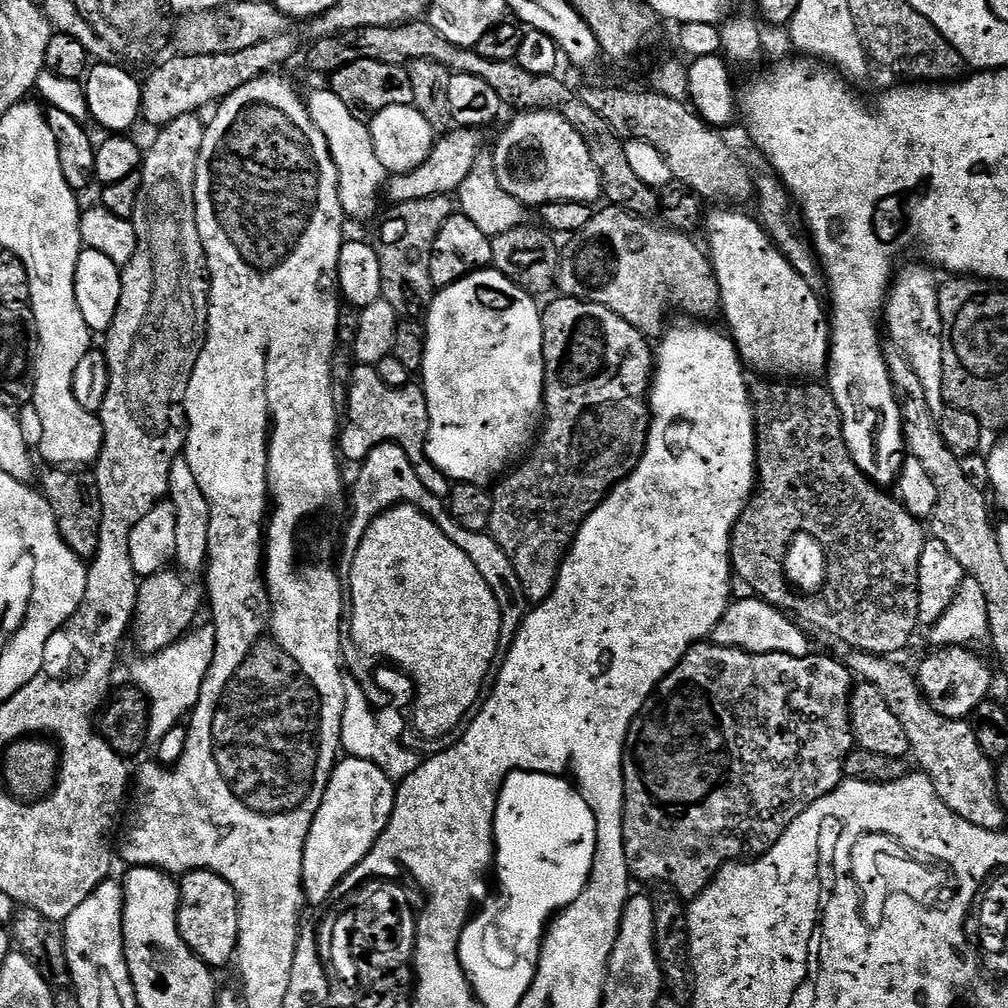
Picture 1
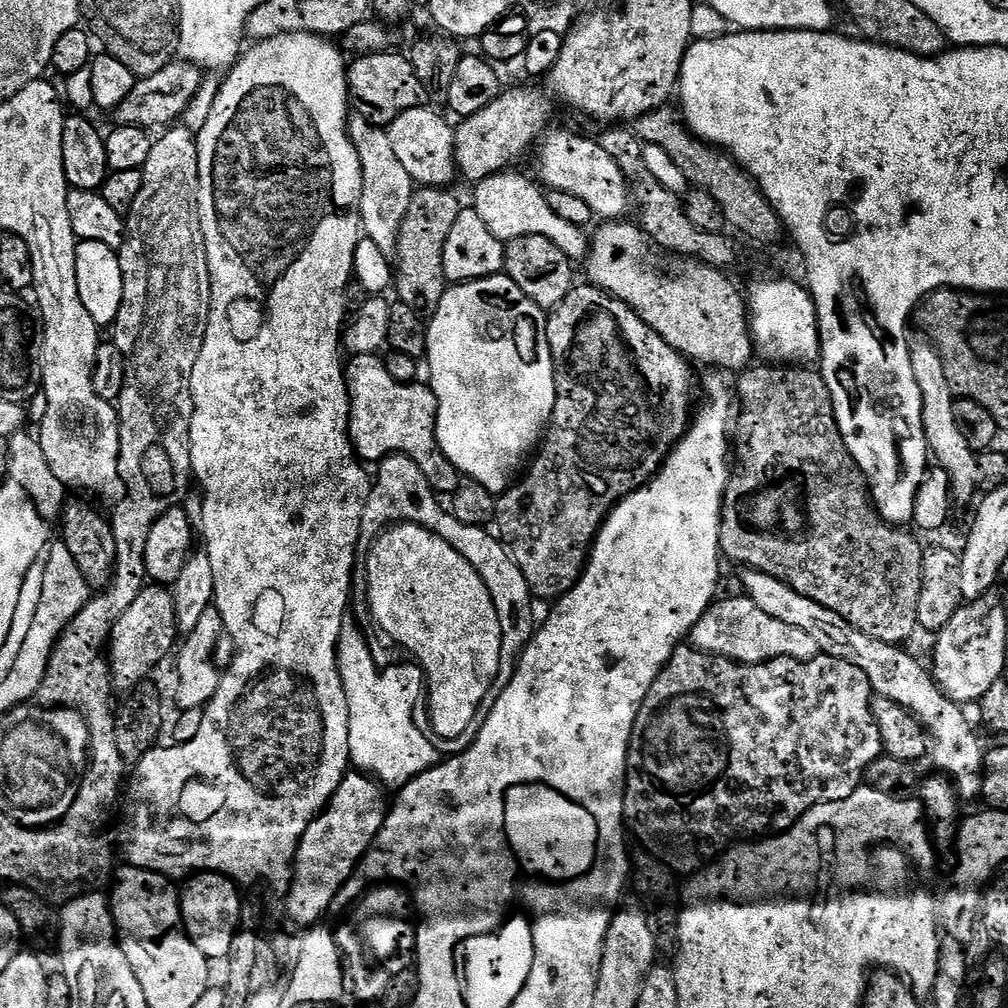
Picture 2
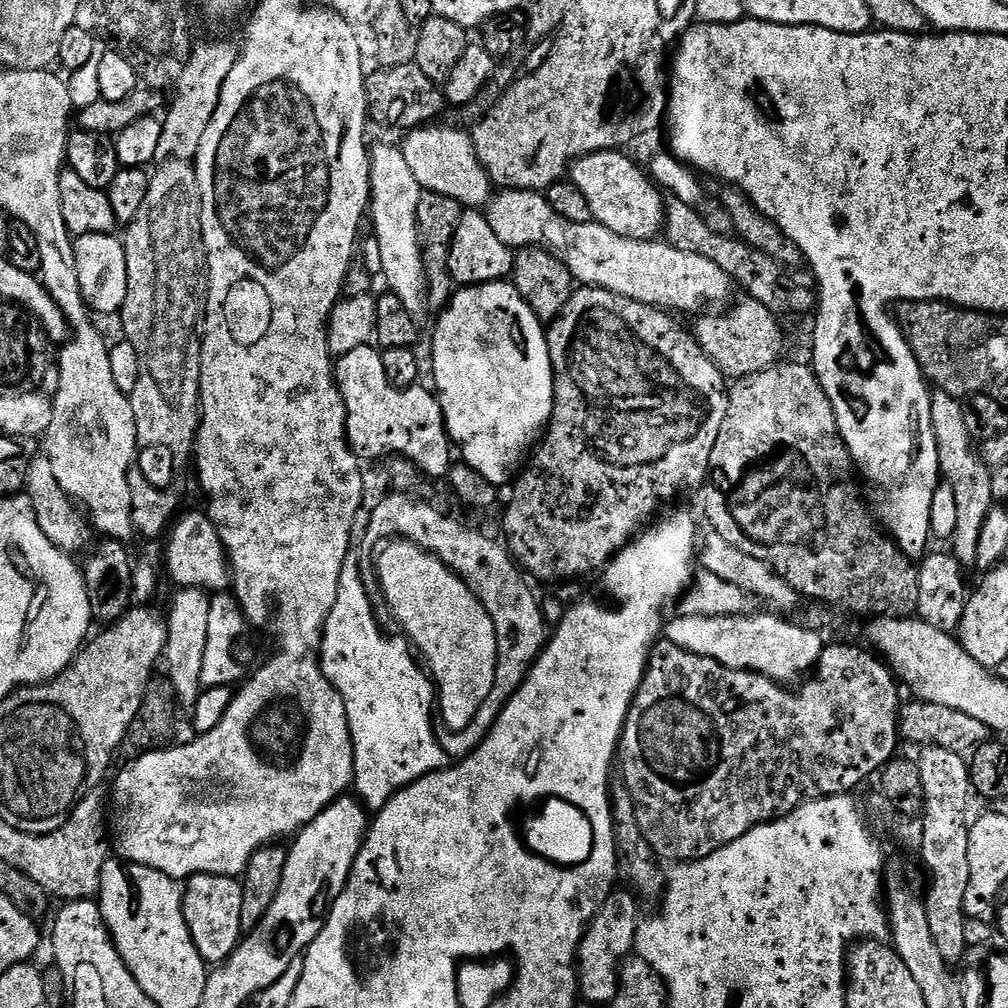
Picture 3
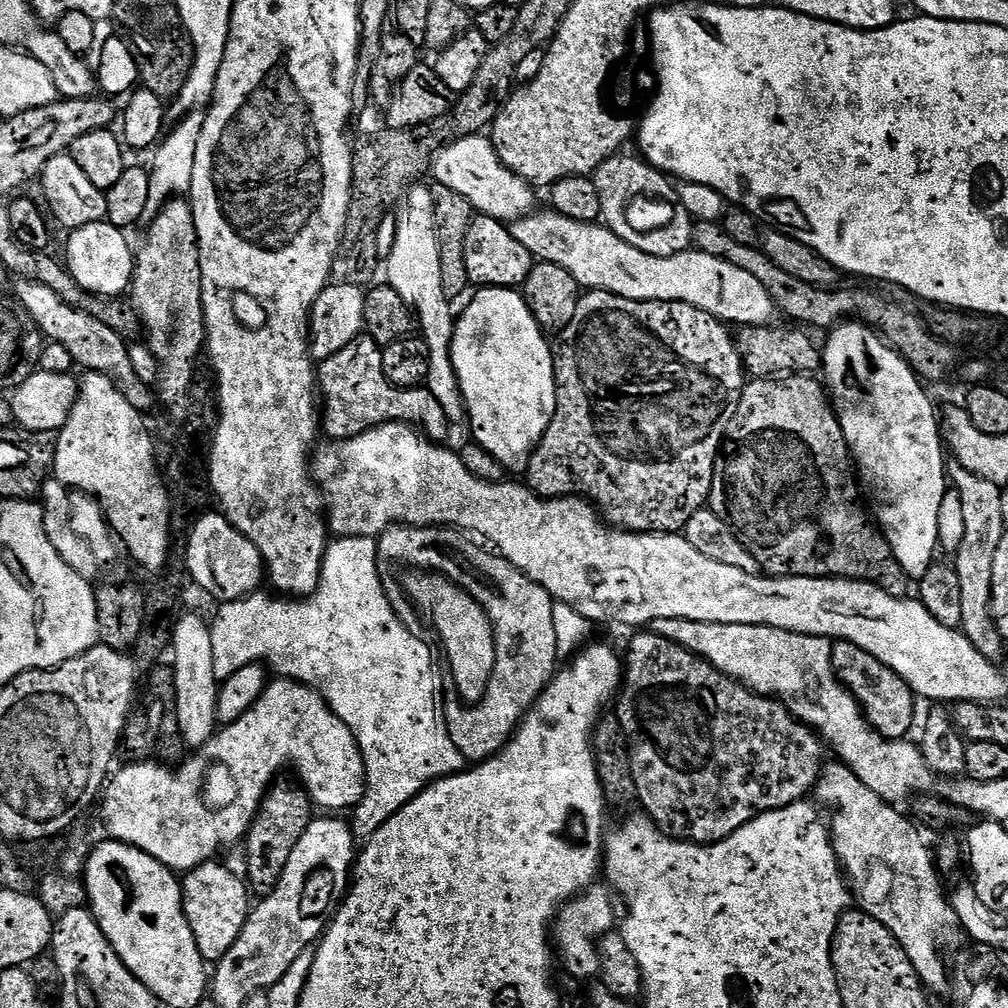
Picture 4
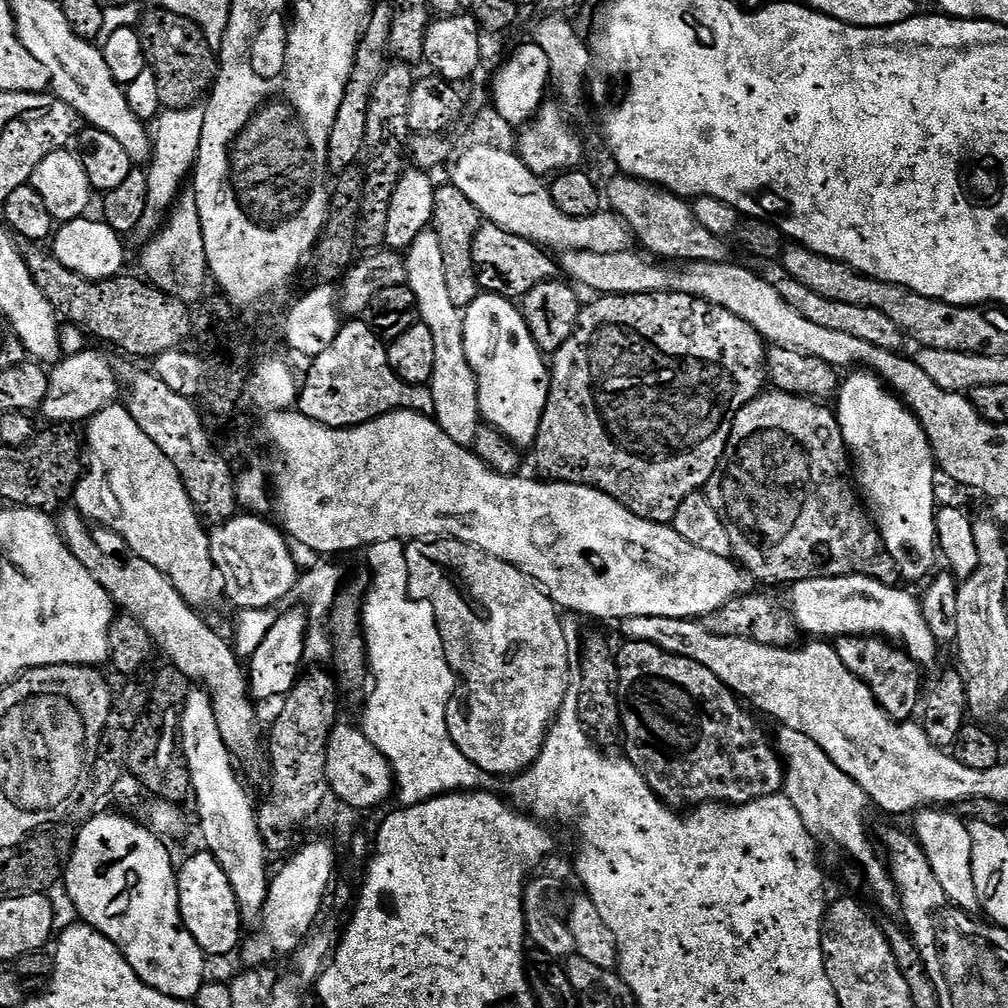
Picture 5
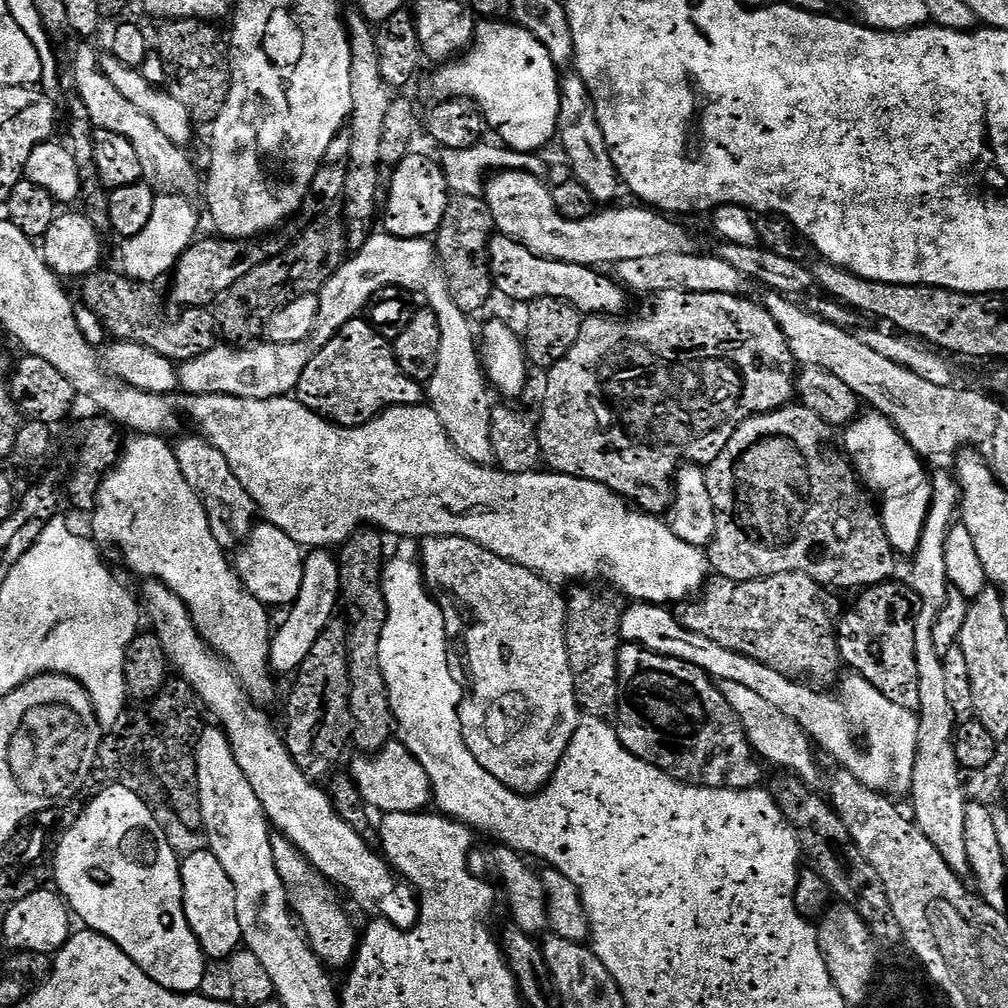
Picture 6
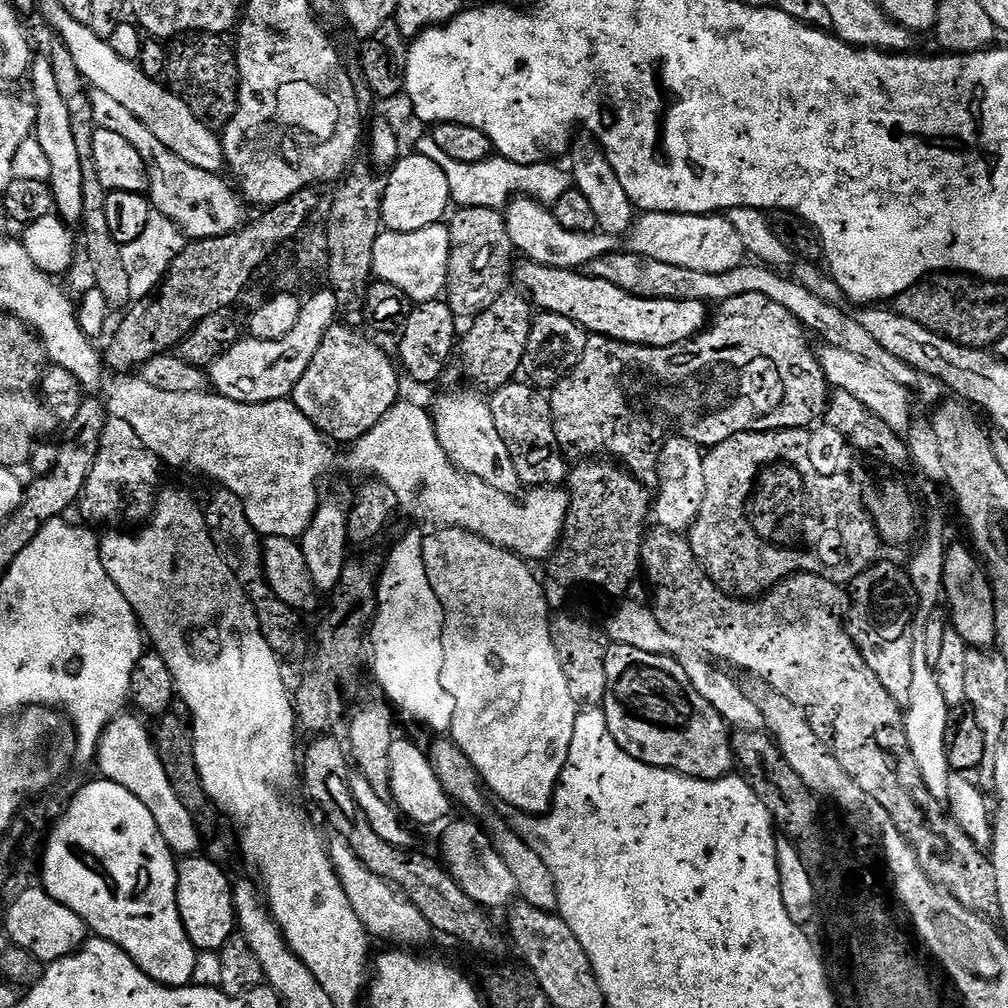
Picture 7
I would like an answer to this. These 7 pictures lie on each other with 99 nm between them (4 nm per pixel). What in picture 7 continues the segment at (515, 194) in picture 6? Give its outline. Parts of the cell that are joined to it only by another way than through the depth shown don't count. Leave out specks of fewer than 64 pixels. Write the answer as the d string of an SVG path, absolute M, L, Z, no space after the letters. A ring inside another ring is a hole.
M516 198L507 205L506 219L513 249L521 252L521 257L545 264L551 268L583 269L594 258L602 258L608 252L617 251L618 240L599 230L595 232L575 232L566 230L558 218L540 201L531 198ZM646 212L637 219L626 240L627 251L635 256L654 258L658 262L667 262L670 266L682 266L685 270L699 270L702 274L724 274L726 270L739 268L746 260L744 236L724 214L695 216L677 212Z

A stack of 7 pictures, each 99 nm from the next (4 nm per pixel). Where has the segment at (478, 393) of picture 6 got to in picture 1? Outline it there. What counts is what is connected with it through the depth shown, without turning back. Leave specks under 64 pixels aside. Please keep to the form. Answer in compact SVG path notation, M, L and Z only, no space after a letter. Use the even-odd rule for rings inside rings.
M331 90L307 93L306 103L318 130L325 133L330 130L328 149L340 175L340 197L345 217L352 219L353 216L356 220L370 219L376 212L372 199L375 198L379 188L381 191L385 187L390 173L382 166L382 162L378 162L378 154L374 154L374 142L368 124L360 121L356 117L359 115Z

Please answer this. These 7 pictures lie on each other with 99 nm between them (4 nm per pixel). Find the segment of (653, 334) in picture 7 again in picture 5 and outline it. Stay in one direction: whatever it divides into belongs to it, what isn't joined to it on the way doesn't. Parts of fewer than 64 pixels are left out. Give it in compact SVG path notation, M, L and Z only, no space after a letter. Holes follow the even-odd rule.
M487 222L481 223L478 234L474 238L472 247L474 254L474 270L476 271L476 280L480 283L481 289L485 293L494 296L506 296L509 298L523 298L534 286L538 286L547 280L557 279L558 264L555 259L551 260L549 253L540 245L530 242L526 238L518 238L518 234L510 234L498 226Z

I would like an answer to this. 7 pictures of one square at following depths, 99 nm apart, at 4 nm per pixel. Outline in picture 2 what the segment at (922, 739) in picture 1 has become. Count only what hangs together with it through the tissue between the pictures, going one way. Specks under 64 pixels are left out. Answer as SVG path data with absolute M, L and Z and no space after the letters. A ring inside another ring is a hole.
M744 568L741 573L743 595L752 600L758 610L770 614L770 618L778 618L778 622L786 622L786 626L794 626L805 634L810 634L823 655L858 666L858 670L866 674L873 693L879 699L894 702L919 717L926 729L926 752L929 757L932 755L932 768L952 781L961 801L966 802L980 796L985 745L980 745L971 722L964 717L965 709L941 691L927 667L923 668L910 653L903 652L903 647L862 634L862 630L850 626L850 622L834 614L834 610L818 606L818 602L798 594L781 580L753 568Z

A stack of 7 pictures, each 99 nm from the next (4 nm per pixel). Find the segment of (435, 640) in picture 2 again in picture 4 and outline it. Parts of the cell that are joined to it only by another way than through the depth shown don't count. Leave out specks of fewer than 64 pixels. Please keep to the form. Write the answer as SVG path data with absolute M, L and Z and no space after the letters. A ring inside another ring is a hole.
M417 571L408 580L408 596L432 619L432 628L444 647L456 692L465 705L471 706L484 697L494 670L496 643L486 614L472 598L442 576Z

